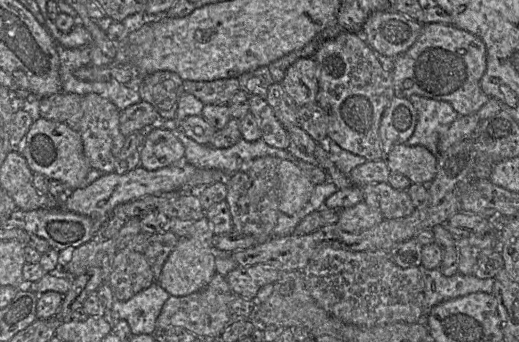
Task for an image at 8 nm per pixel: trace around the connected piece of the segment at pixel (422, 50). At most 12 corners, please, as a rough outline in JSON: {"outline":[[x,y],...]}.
{"outline":[[452,24],[423,25],[394,58],[395,96],[449,102],[490,99],[487,50]]}

